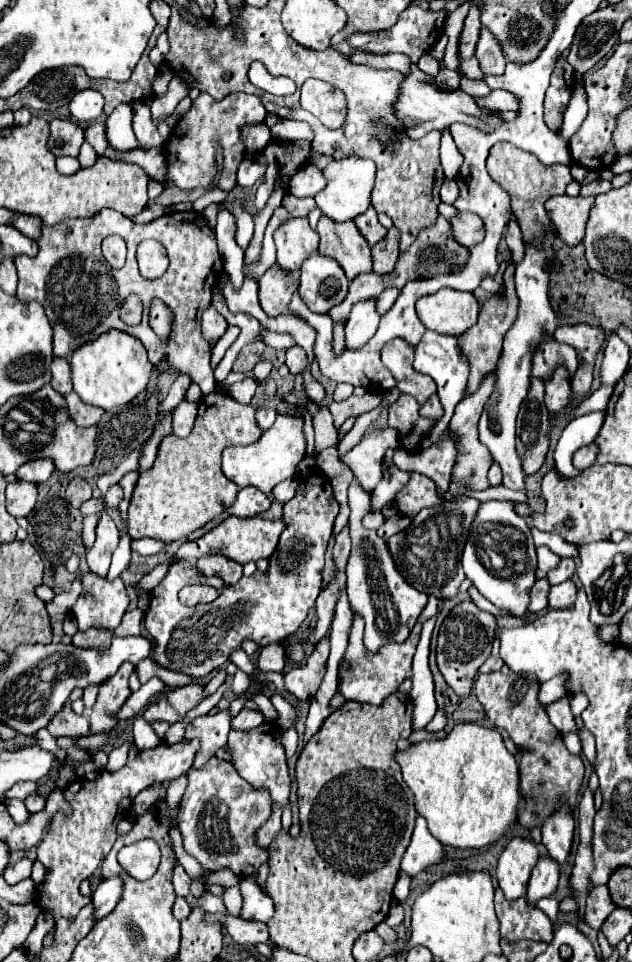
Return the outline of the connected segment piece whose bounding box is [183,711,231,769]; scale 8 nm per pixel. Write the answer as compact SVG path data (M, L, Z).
M219 711L215 715L207 713L201 717L195 717L187 727L183 739L201 739L199 753L195 756L195 761L191 769L199 769L209 760L209 755L215 755L217 749L225 747L228 742L228 734L231 729L231 719L227 711Z

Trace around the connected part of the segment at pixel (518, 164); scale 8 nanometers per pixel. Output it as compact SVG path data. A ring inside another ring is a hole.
M495 143L491 147L487 157L487 171L493 175L493 179L497 179L497 183L501 183L501 187L505 187L505 191L509 191L511 207L519 219L523 235L529 231L529 227L533 227L533 215L537 215L537 219L549 227L549 217L545 215L543 203L553 195L563 195L567 183L571 181L569 165L543 165L533 153L517 149L511 143Z

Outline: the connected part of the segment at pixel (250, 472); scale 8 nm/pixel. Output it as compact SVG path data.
M278 415L275 423L261 435L261 439L249 447L227 447L223 451L223 473L239 489L255 487L271 499L271 489L295 475L297 463L305 455L305 435L303 435L303 417L301 415Z

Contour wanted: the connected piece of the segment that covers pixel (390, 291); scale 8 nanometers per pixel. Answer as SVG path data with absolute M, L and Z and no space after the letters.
M387 287L387 289L379 295L379 299L377 299L377 311L379 311L379 315L385 315L395 299L397 299L397 289L395 289L395 287Z

